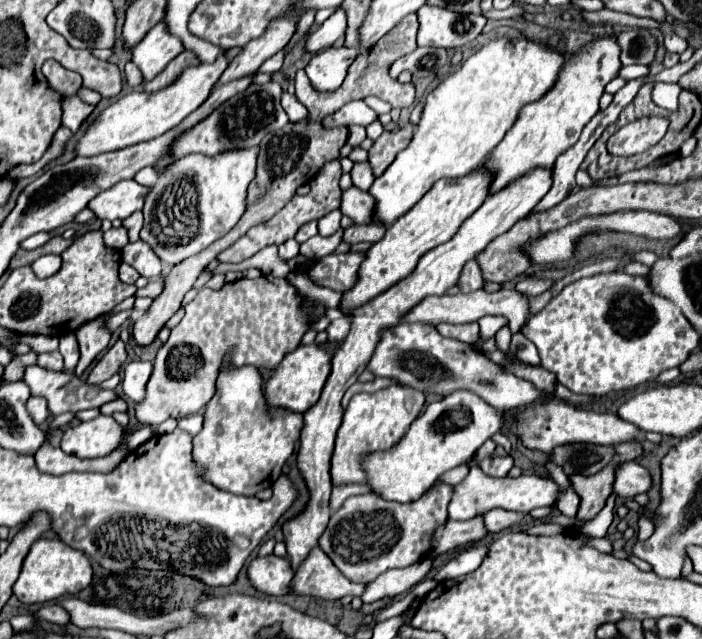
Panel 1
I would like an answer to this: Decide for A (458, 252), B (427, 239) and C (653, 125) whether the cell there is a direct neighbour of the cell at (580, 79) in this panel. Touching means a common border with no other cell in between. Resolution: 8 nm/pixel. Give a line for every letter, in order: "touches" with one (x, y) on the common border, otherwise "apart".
A: touches (520, 178)
B: touches (488, 185)
C: apart

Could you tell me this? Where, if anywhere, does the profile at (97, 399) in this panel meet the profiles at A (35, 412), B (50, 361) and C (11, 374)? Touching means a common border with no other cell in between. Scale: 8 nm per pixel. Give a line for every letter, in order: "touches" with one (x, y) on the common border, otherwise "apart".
A: touches (46, 402)
B: touches (49, 369)
C: touches (25, 369)

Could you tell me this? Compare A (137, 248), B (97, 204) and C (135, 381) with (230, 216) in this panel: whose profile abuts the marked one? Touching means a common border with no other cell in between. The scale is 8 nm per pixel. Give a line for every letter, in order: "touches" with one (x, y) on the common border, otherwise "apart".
A: touches (154, 251)
B: touches (148, 191)
C: apart

